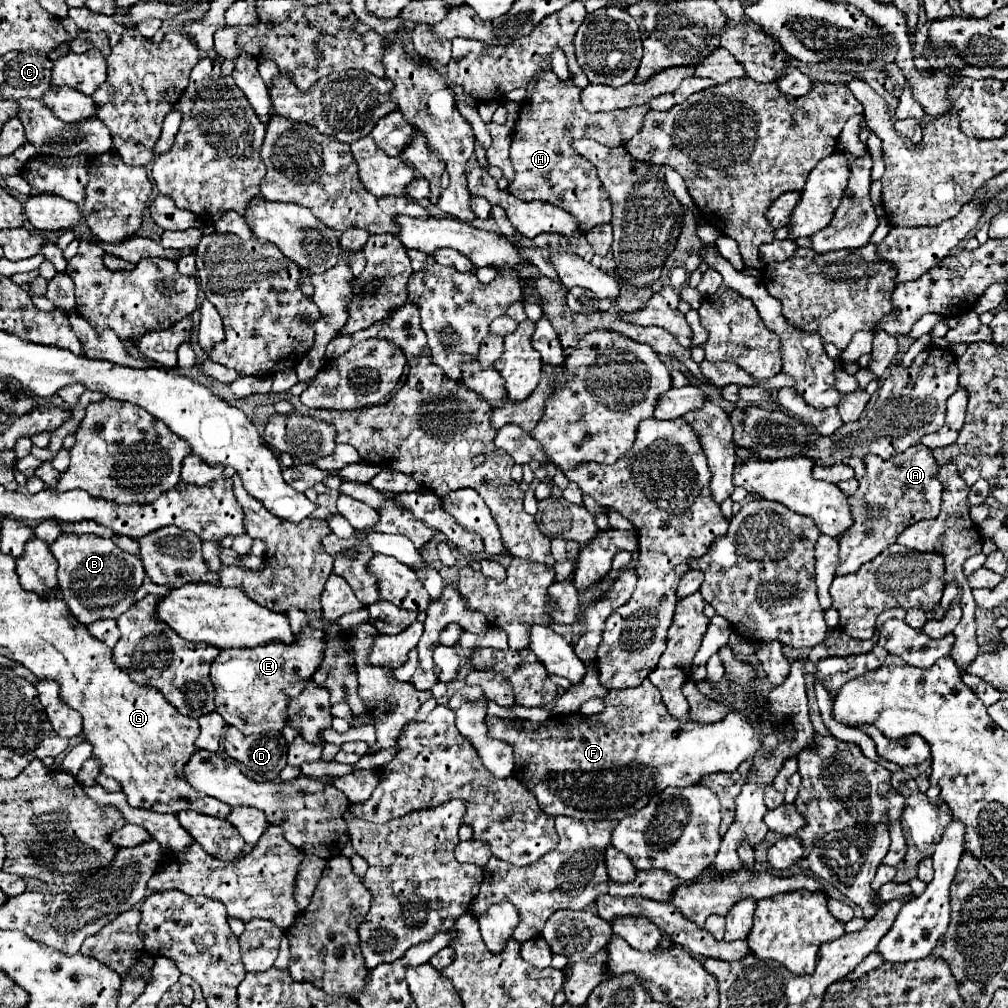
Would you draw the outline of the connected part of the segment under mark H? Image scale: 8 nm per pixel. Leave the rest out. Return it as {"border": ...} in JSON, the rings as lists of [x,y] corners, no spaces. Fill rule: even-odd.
{"border":[[[546,67],[542,75],[538,75],[536,89],[518,109],[510,145],[510,159],[516,179],[510,183],[508,191],[522,201],[546,201],[562,207],[564,211],[578,217],[584,231],[594,229],[594,225],[610,223],[610,199],[598,181],[596,169],[582,155],[574,153],[570,141],[586,137],[608,147],[626,145],[626,141],[630,141],[630,137],[642,129],[642,121],[648,111],[650,105],[644,103],[632,105],[630,109],[590,113],[580,103],[580,89],[570,79],[558,79],[552,67]]]}

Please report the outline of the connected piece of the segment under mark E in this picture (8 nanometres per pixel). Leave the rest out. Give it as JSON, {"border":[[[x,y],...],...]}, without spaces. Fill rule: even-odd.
{"border":[[[304,623],[300,633],[294,635],[294,643],[284,644],[280,641],[272,641],[254,649],[232,649],[232,651],[220,651],[220,655],[214,659],[210,669],[210,681],[214,683],[216,691],[216,711],[222,715],[226,725],[238,727],[242,733],[252,735],[268,729],[282,729],[286,725],[288,717],[288,703],[306,687],[306,681],[314,675],[314,671],[320,667],[324,657],[324,639],[326,629],[316,627],[314,623]]]}

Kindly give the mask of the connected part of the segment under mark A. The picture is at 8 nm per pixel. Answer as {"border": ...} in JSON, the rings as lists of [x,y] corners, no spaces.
{"border":[[[914,445],[898,457],[882,461],[880,457],[864,457],[866,475],[858,479],[858,489],[848,497],[852,507],[854,525],[842,533],[840,543],[840,565],[836,575],[858,571],[864,563],[882,553],[892,545],[898,535],[912,523],[922,519],[934,519],[940,513],[942,485],[938,481],[938,463],[932,451],[924,445]]]}

